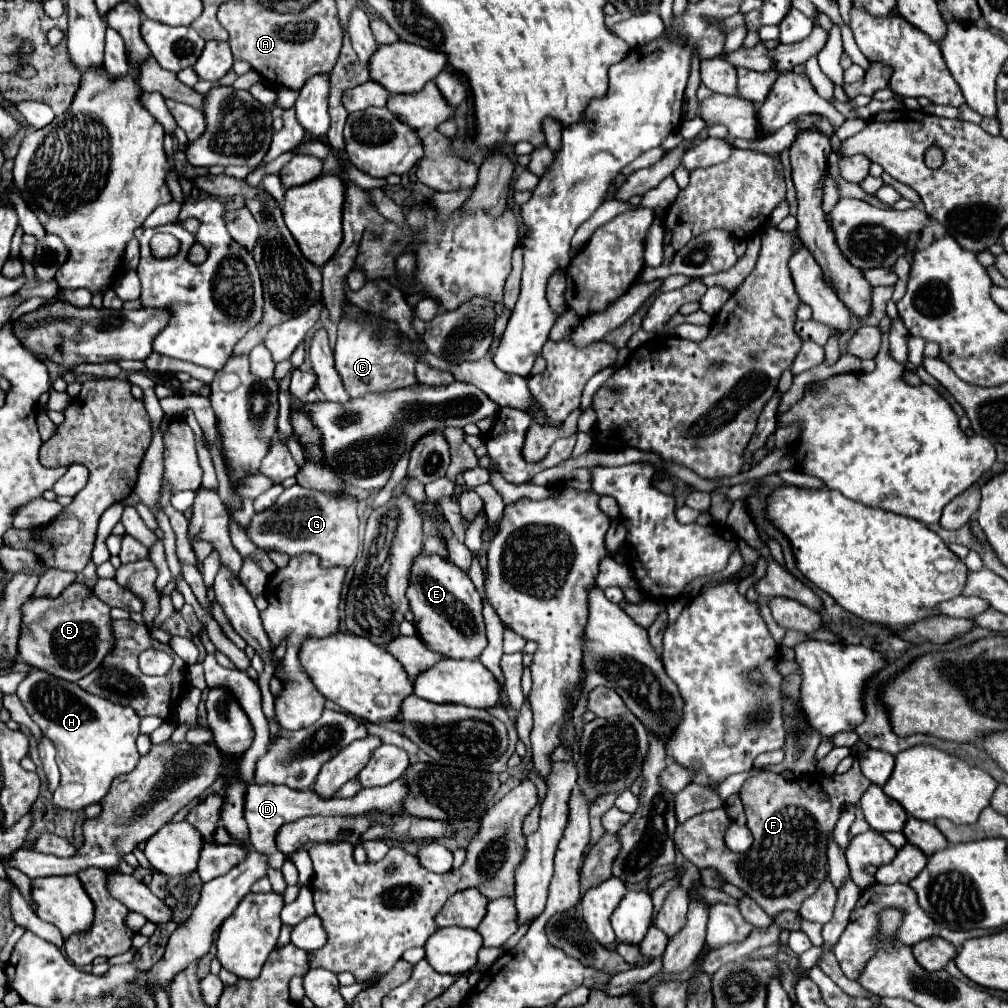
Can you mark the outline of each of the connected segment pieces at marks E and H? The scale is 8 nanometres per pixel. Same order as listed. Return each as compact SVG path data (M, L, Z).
M419 556L413 564L413 580L409 586L411 612L415 626L423 642L453 660L477 660L487 646L483 600L469 576L453 562L441 560L441 556Z
M35 670L17 688L17 696L27 708L33 722L55 742L61 784L53 794L53 802L65 810L83 810L89 804L99 804L109 792L117 776L129 774L139 752L135 740L139 736L139 716L129 706L101 700L73 682L49 676Z

